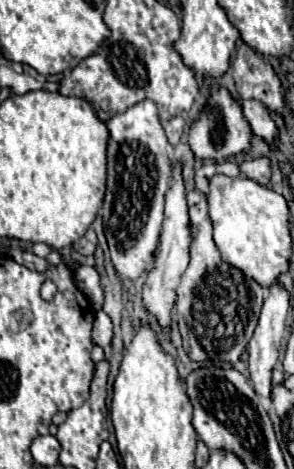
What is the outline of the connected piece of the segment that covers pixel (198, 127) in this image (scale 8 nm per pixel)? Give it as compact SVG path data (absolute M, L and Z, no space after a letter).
M218 88L206 108L200 114L200 120L192 124L190 128L190 148L196 154L196 158L200 160L226 160L232 154L238 154L242 150L246 150L250 146L250 126L246 122L246 118L242 116L242 108L240 102L236 102L228 90Z

